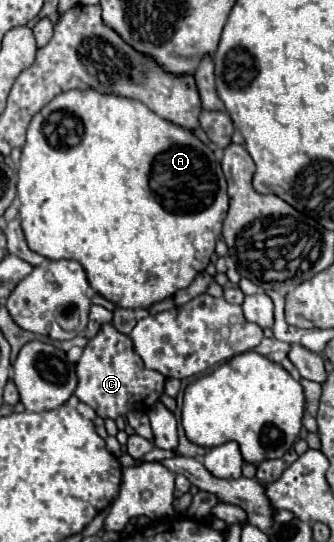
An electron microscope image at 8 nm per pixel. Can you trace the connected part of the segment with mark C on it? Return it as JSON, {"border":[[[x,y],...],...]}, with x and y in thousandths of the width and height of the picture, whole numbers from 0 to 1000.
{"border":[[[308,598],[290,620],[278,620],[249,642],[249,657],[225,675],[237,708],[225,731],[266,745],[302,771],[374,768],[392,756],[440,760],[458,745],[476,742],[488,727],[494,694],[440,679],[428,664],[398,646],[398,627],[380,616],[362,616],[338,598]]]}

